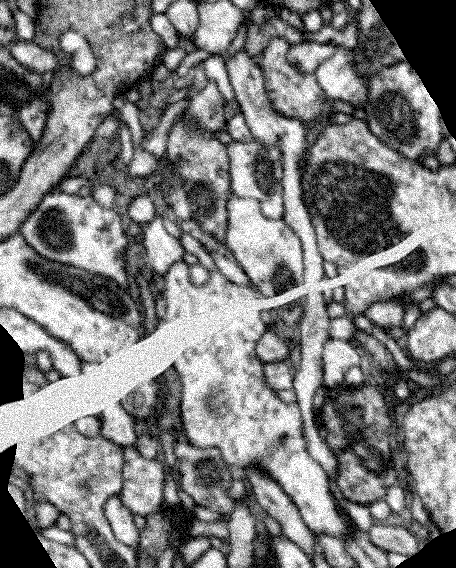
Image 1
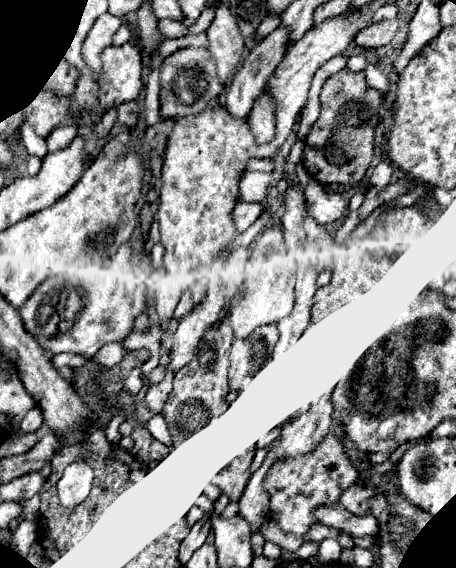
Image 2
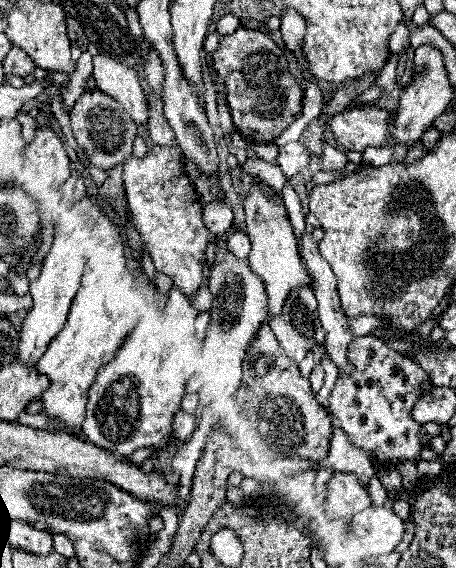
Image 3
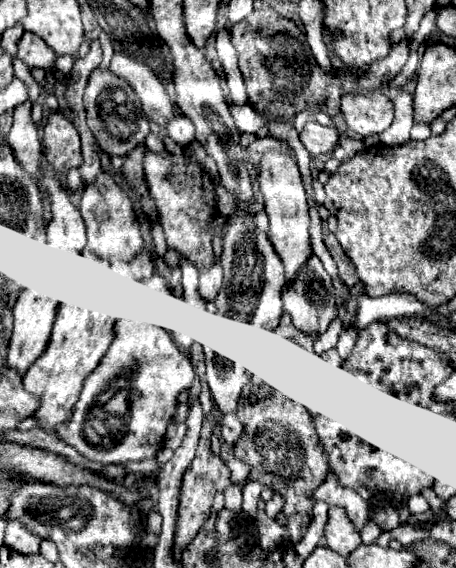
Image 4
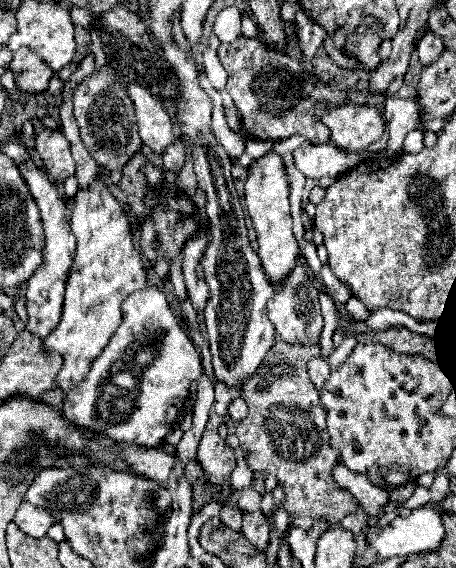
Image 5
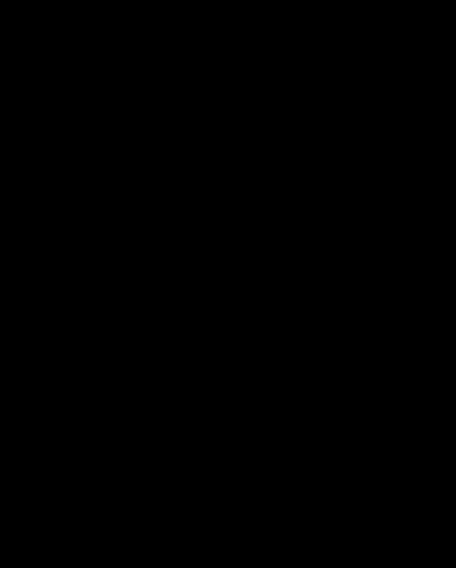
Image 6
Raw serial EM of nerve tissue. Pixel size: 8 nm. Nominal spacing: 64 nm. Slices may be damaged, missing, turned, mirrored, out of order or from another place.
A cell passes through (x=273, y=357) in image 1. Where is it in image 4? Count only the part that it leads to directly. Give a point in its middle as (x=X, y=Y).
(x=225, y=204)

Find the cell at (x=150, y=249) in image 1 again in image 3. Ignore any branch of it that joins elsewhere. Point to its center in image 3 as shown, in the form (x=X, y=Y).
(x=180, y=315)

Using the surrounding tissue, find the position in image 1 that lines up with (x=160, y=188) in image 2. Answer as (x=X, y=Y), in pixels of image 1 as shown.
(x=182, y=378)

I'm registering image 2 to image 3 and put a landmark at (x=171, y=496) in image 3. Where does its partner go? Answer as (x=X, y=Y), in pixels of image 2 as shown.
(x=59, y=409)

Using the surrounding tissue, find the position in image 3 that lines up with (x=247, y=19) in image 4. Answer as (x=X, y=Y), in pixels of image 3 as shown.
(x=231, y=37)

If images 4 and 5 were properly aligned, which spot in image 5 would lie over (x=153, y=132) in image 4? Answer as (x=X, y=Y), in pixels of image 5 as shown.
(x=145, y=149)

